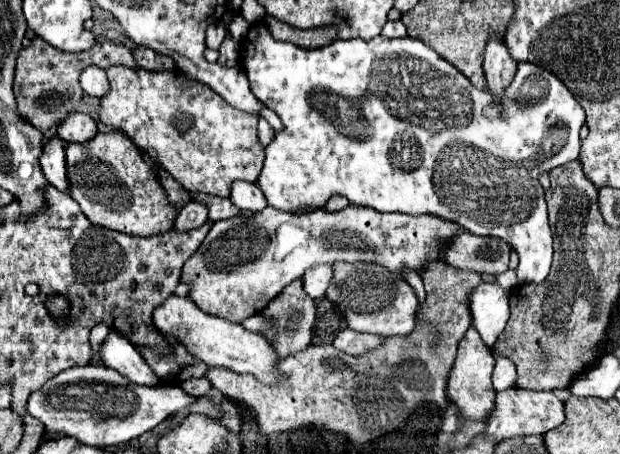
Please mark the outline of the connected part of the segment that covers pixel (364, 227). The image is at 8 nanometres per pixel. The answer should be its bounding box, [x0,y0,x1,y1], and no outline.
[180,205,462,323]

